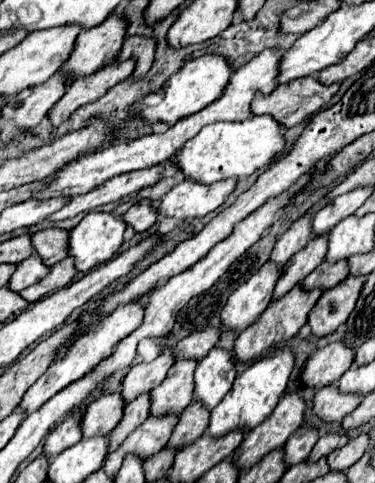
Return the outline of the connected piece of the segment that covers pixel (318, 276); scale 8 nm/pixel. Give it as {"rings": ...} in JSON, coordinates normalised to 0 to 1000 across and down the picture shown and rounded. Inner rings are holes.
{"rings":[[[915,538],[915,542],[899,542],[899,547],[872,547],[872,542],[861,542],[861,547],[851,547],[851,551],[803,584],[803,596],[808,596],[813,605],[829,605],[829,600],[840,600],[840,596],[851,596],[851,600],[867,605],[867,600],[909,588],[909,580],[925,576],[925,563],[931,563],[931,555],[925,555],[925,542],[920,542],[920,538]]]}

